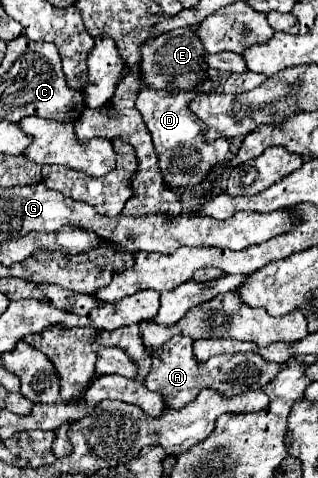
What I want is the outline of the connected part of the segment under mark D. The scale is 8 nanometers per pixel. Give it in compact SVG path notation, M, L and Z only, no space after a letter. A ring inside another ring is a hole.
M140 87L140 93L138 93L138 99L136 99L136 109L142 113L144 117L144 123L152 135L152 141L154 141L154 149L156 149L156 155L158 155L158 165L160 165L160 171L164 175L164 183L168 185L168 189L172 189L174 193L184 193L184 191L192 191L196 189L204 179L206 175L212 171L212 167L220 161L226 159L226 153L228 153L228 139L216 139L212 143L206 143L204 141L204 127L202 123L196 119L196 115L186 107L188 99L196 93L194 91L188 91L188 93L176 93L176 95L166 95L166 93L156 93L154 89L148 89L148 87Z

